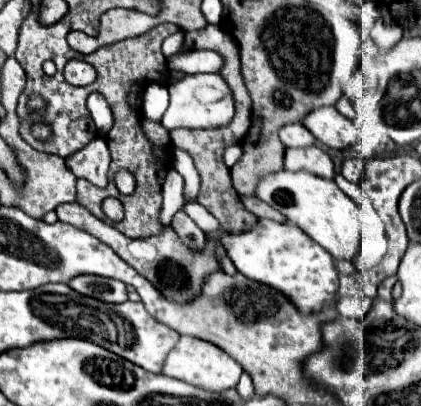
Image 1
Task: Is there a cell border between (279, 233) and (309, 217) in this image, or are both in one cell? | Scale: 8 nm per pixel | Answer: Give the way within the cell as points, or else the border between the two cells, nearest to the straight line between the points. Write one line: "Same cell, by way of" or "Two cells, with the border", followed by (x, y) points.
Two cells, with the border (287, 221), (299, 226), (314, 242), (322, 246), (335, 259)

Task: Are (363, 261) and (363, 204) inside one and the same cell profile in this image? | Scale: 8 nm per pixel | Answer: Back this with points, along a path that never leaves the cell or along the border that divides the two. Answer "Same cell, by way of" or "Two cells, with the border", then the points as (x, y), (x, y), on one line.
Same cell, by way of (372, 233)

